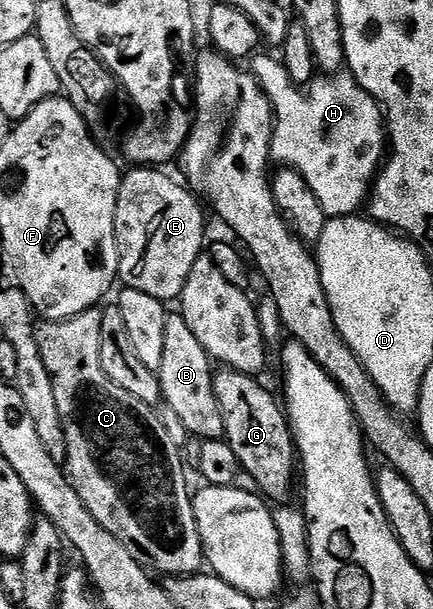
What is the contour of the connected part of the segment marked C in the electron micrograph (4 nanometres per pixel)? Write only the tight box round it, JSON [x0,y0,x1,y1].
[35,306,204,577]

